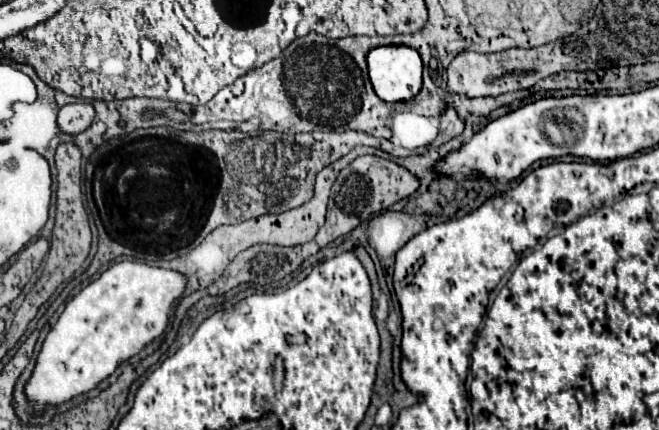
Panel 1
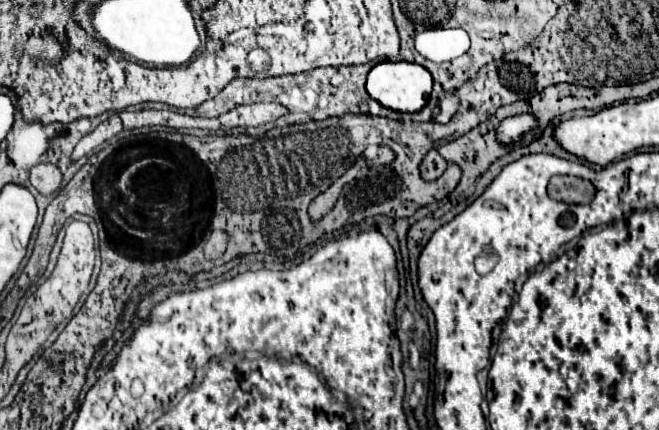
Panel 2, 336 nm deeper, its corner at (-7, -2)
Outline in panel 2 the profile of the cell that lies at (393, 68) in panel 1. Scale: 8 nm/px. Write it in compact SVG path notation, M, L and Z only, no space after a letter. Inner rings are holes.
M407 61L377 63L367 75L367 93L383 107L387 107L391 111L399 111L399 113L421 111L427 105L431 87L433 87L431 73L425 67L421 67L417 63L407 63Z

